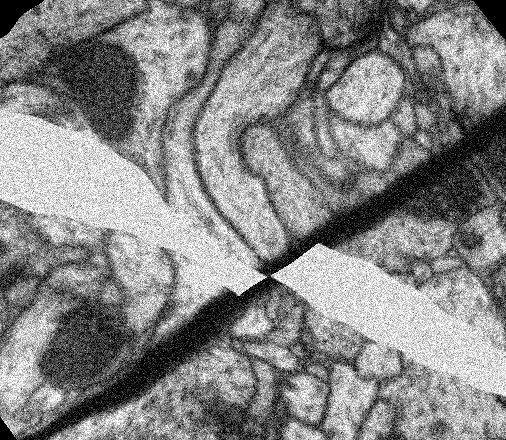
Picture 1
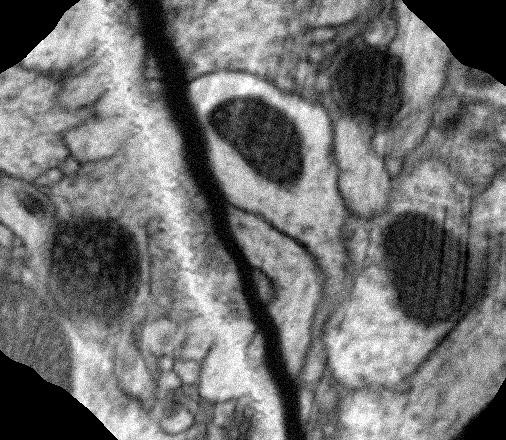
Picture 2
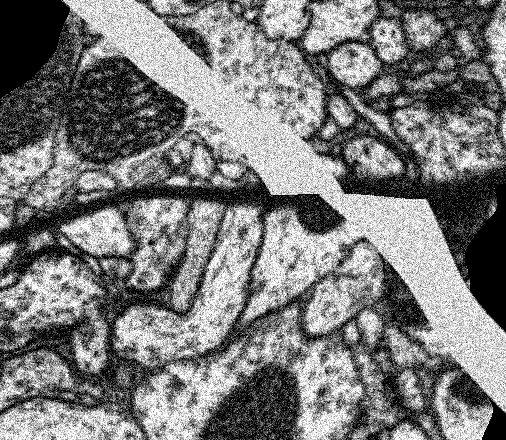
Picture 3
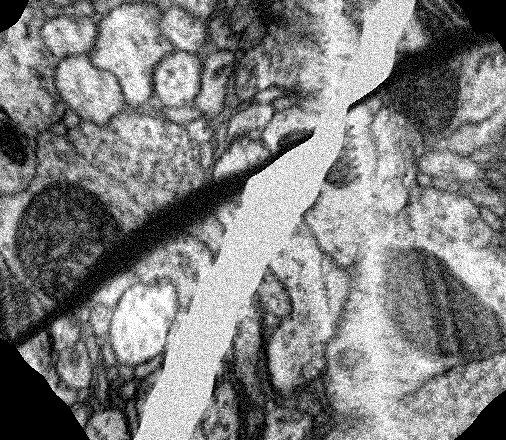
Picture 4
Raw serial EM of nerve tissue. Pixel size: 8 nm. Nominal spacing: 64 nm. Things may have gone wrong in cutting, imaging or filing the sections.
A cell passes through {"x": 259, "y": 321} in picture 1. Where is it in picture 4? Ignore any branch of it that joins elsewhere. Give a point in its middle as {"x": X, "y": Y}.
{"x": 253, "y": 120}

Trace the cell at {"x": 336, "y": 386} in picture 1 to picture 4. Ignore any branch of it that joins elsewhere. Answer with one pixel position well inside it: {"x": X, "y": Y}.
{"x": 130, "y": 42}

